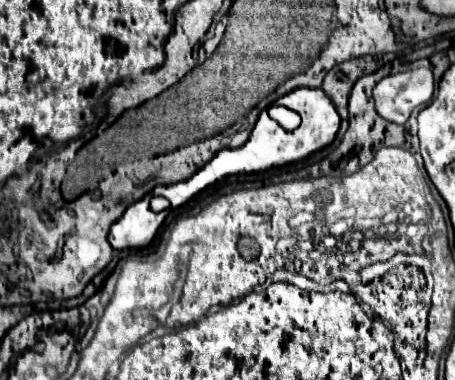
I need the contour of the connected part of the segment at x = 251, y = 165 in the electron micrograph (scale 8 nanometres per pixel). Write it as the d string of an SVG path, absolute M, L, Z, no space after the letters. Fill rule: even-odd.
M300 87L300 89L294 89L290 91L288 95L280 97L278 101L274 101L276 105L284 105L292 111L296 111L302 119L302 123L294 129L294 131L286 131L282 129L276 121L272 121L272 117L262 111L260 113L260 119L256 121L254 129L252 129L252 135L250 139L238 147L238 149L222 149L214 155L214 159L210 163L206 163L198 173L194 173L188 181L180 181L180 183L174 183L174 185L166 185L164 189L162 187L156 187L156 195L164 195L166 199L170 199L172 203L172 209L188 203L188 199L192 199L194 195L198 195L200 191L204 191L206 187L214 185L216 181L228 177L228 175L238 175L238 173L256 173L256 171L266 171L270 167L280 167L280 165L286 165L286 163L294 163L294 161L300 161L308 155L312 155L314 151L330 145L336 137L336 131L340 127L340 117L338 117L338 111L336 107L332 105L332 101L328 99L328 95L324 95L322 89L310 89L310 87Z

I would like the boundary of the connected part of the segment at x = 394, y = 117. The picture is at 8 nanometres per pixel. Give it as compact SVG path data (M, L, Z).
M412 69L388 75L374 87L374 107L382 119L404 125L414 107L432 99L434 79L430 69Z

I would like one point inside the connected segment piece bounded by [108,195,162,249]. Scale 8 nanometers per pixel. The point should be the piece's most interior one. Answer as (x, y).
(136, 228)

